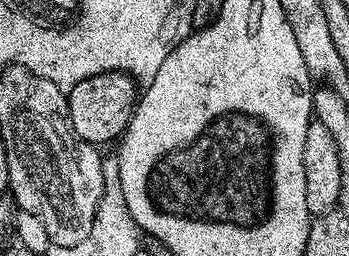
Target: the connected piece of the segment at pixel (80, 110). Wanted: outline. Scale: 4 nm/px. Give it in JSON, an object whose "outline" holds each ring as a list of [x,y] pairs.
{"outline":[[[103,72],[86,78],[73,88],[67,89],[67,121],[72,126],[72,133],[87,144],[105,146],[119,141],[132,117],[132,109],[138,99],[137,81],[127,72]]]}

